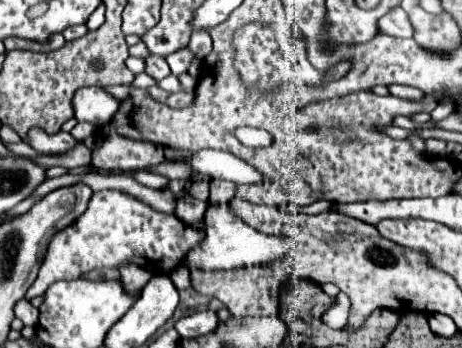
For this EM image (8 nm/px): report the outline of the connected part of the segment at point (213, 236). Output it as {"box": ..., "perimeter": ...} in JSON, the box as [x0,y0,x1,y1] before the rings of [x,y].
{"box":[182,181,286,271],"perimeter":[[[198,181],[192,183],[190,187],[190,195],[196,199],[202,199],[208,203],[206,207],[206,239],[202,241],[202,247],[196,247],[192,251],[188,251],[186,261],[182,261],[184,267],[196,267],[202,271],[214,271],[214,269],[234,269],[234,267],[246,267],[246,265],[262,265],[262,263],[270,263],[278,257],[282,257],[286,253],[286,241],[282,237],[272,237],[272,235],[264,235],[260,231],[256,231],[254,227],[250,227],[248,223],[244,223],[242,219],[238,219],[238,215],[234,215],[232,207],[228,203],[214,203],[210,201],[210,191],[208,191],[208,183],[206,181]]]}

